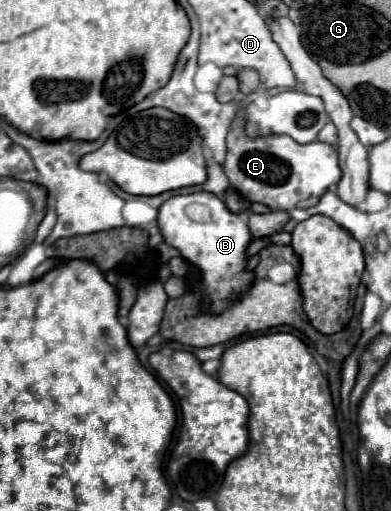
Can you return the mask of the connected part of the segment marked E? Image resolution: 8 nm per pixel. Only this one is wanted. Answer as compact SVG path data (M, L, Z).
M237 116L227 134L227 160L223 170L235 190L249 202L261 202L269 210L311 208L321 200L329 186L341 180L341 168L337 160L337 146L313 140L309 144L297 144L289 136L265 136L249 138L243 130L245 120Z

